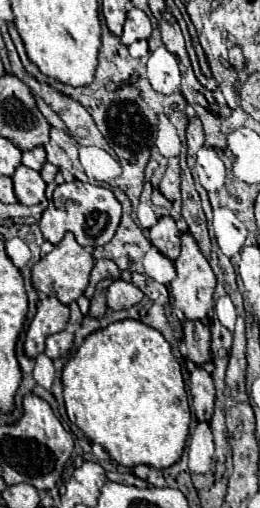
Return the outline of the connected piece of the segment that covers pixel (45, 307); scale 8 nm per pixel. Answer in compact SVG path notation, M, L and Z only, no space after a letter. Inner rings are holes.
M42 297L38 303L38 311L26 331L26 357L34 359L36 355L40 355L44 351L44 339L52 333L62 331L68 325L68 317L68 307L62 305L56 297Z

